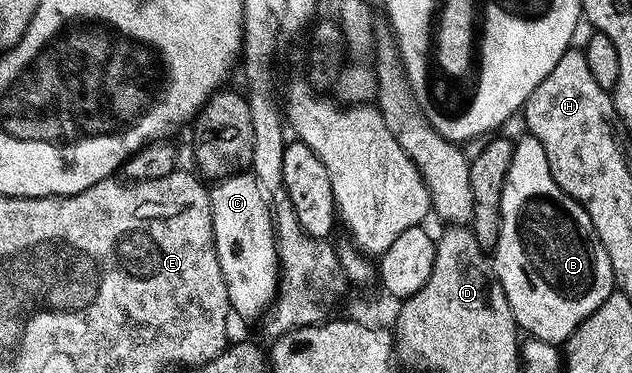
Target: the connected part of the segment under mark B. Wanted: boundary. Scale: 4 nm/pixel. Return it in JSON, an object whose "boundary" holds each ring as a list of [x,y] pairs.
{"boundary":[[[530,133],[524,134],[524,139],[516,138],[514,140],[512,160],[509,162],[508,175],[505,177],[500,205],[500,239],[493,250],[493,274],[498,279],[501,289],[505,289],[505,297],[509,297],[509,309],[513,309],[515,326],[530,338],[556,345],[566,344],[567,338],[577,329],[577,325],[581,325],[581,321],[585,321],[585,317],[594,313],[601,305],[601,301],[605,301],[605,297],[611,295],[615,287],[615,274],[611,268],[609,253],[605,253],[605,245],[601,245],[601,241],[593,229],[593,221],[589,221],[589,213],[585,213],[583,206],[569,193],[565,193],[561,189],[561,185],[557,185],[557,181],[553,181],[553,173],[549,173],[549,157],[545,157],[545,149],[541,149],[541,141],[537,141],[537,137],[533,137]]]}

